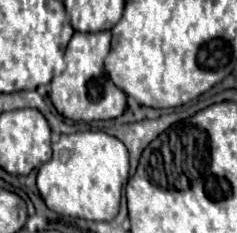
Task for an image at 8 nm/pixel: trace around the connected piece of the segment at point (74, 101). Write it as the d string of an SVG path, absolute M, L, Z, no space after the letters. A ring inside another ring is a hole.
M110 31L74 33L66 47L66 69L50 83L50 101L56 111L74 121L98 121L120 117L126 109L126 95L114 87L104 71L104 59L110 49Z

